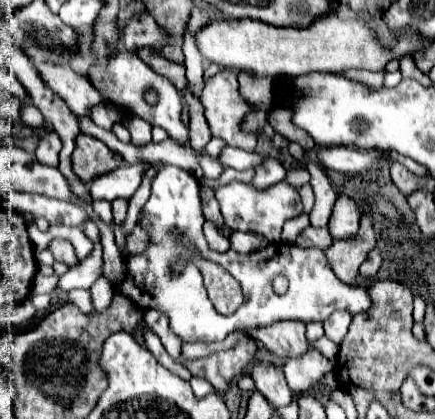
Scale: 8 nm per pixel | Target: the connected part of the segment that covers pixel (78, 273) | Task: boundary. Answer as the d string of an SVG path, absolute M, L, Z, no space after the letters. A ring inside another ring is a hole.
M95 243L95 251L87 261L77 265L75 269L69 269L59 279L59 289L71 291L71 289L89 289L95 279L101 275L101 245Z

